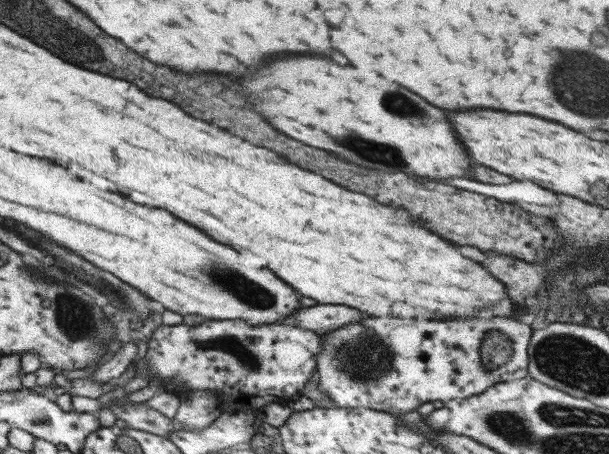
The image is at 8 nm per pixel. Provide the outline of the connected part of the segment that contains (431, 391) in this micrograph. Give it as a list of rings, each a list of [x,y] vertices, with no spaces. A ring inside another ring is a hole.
[[[365,318],[359,324],[347,324],[337,330],[325,332],[323,348],[317,358],[319,390],[329,396],[337,408],[365,408],[385,414],[407,414],[425,402],[449,402],[471,398],[485,392],[499,382],[513,382],[525,378],[527,372],[527,346],[531,340],[529,322],[513,318],[471,318],[471,320],[397,320],[397,318]]]

